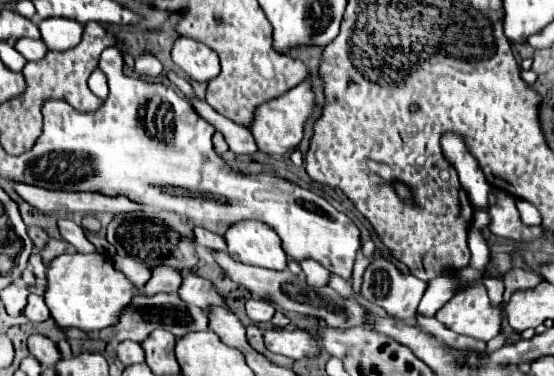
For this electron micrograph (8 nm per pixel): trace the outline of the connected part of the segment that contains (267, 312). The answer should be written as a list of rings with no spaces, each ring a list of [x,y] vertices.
[[[259,298],[247,300],[245,310],[247,310],[247,316],[249,316],[253,322],[269,322],[269,320],[273,318],[273,314],[275,314],[271,302],[259,300]]]

